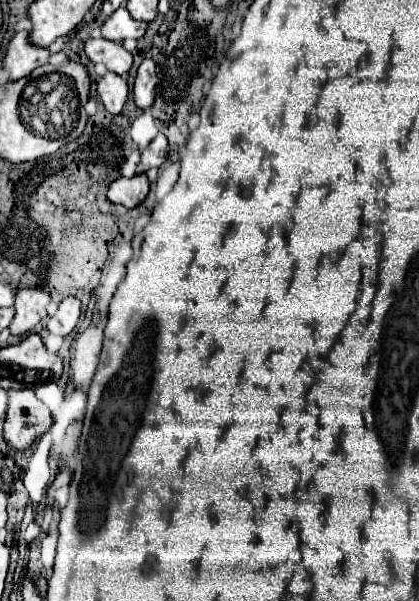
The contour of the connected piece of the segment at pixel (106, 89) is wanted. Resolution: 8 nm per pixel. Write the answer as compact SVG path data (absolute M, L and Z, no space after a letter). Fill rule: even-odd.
M106 73L98 83L98 95L100 95L100 101L104 103L106 111L112 115L118 115L128 97L126 79L116 73Z

